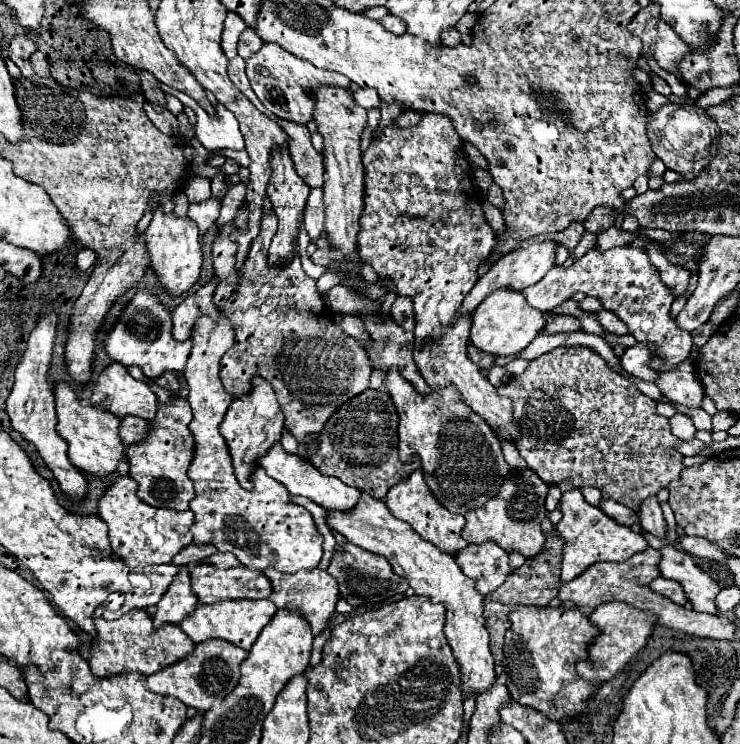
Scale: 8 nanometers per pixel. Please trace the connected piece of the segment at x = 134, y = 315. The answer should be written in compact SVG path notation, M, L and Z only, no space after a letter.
M142 288L132 296L132 300L124 306L122 314L114 322L112 330L104 334L102 344L106 348L106 354L114 362L122 362L126 366L138 366L150 378L162 376L170 370L182 372L190 356L190 350L192 350L192 340L178 342L172 336L170 312L158 300L158 296L148 288Z

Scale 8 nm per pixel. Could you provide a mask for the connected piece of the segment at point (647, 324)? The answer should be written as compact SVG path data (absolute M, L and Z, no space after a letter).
M618 246L600 252L598 248L592 248L582 258L578 258L572 266L568 268L554 266L538 284L522 290L530 306L542 310L544 314L550 314L554 306L566 302L576 292L584 292L586 296L600 298L606 310L612 310L624 324L628 324L630 334L636 340L654 342L658 348L658 356L666 360L660 372L674 368L690 352L692 334L688 330L682 330L676 318L670 316L670 306L676 296L660 280L660 272L650 262L646 250L632 248L632 246Z

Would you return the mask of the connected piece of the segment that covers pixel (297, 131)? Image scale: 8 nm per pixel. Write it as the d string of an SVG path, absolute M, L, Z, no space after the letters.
M276 120L294 142L290 142L290 156L294 160L298 176L308 186L322 186L324 184L324 156L312 148L310 132L304 124L288 122L288 120Z

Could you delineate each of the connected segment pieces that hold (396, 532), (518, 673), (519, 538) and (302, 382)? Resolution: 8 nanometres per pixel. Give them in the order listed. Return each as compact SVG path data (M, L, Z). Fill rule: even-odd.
M366 492L360 494L352 510L328 510L324 520L332 532L342 534L348 542L368 552L378 552L380 556L386 556L388 562L394 566L394 572L404 576L418 596L426 596L432 602L440 602L446 606L448 614L444 634L448 638L448 644L452 646L456 662L460 664L464 694L480 694L496 682L494 658L488 646L488 630L484 626L484 596L476 590L476 582L462 572L462 568L450 554L442 552L430 540L424 540L412 526L408 526L408 522L398 520L382 500L376 500Z
M518 606L510 612L510 630L520 638L504 640L504 672L508 676L506 686L512 698L524 706L532 706L544 712L548 718L562 720L564 716L586 714L588 700L598 686L582 682L576 674L576 660L586 656L586 646L592 642L598 628L590 624L588 616L580 608L562 606Z
M510 468L510 476L500 486L500 492L488 500L482 508L470 510L466 514L466 526L462 530L462 538L470 544L482 544L482 542L496 542L506 552L520 550L526 558L536 556L542 550L542 544L546 542L542 534L542 520L546 516L546 496L548 496L548 484L538 478L538 474L532 468Z
M244 204L238 208L236 218L218 230L214 244L212 244L214 272L220 278L220 284L214 294L214 302L230 318L230 324L236 332L234 346L222 356L220 378L226 386L226 390L230 390L230 394L238 398L244 394L244 390L250 388L250 378L254 374L262 374L272 384L272 388L278 396L288 430L300 440L300 444L304 444L308 434L318 434L322 430L326 418L330 418L340 404L344 404L346 400L350 400L352 396L356 396L368 388L370 374L372 374L370 358L368 358L366 350L352 336L344 334L334 324L334 320L328 314L324 314L325 311L321 312L326 310L324 296L318 292L316 280L306 276L306 272L302 270L302 262L298 256L298 250L300 250L298 244L294 244L296 256L292 258L292 262L288 262L286 266L270 266L268 264L268 248L270 248L270 240L276 234L276 230L272 230L272 226L264 226L262 234L258 234L258 238L256 238L256 244L250 246L244 266L240 270L236 270L234 264L236 264L236 248L238 246L236 246L236 242L230 240L230 234L234 230L246 230Z

